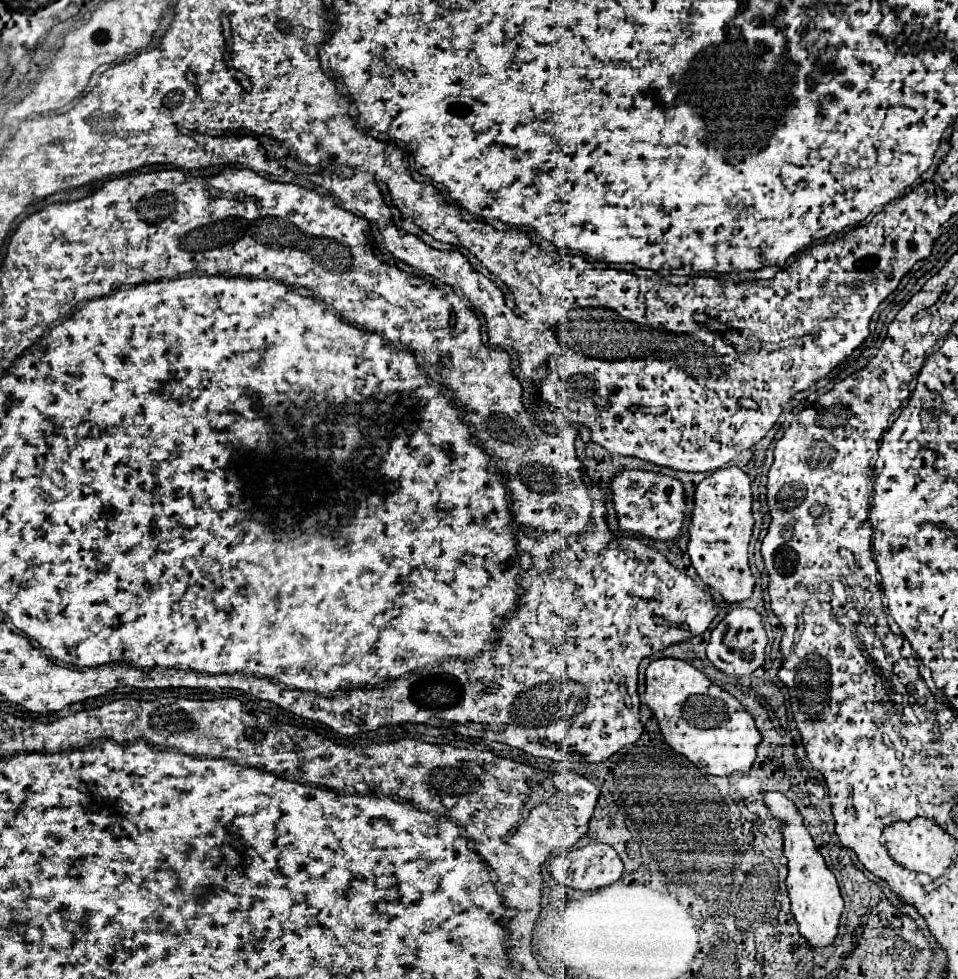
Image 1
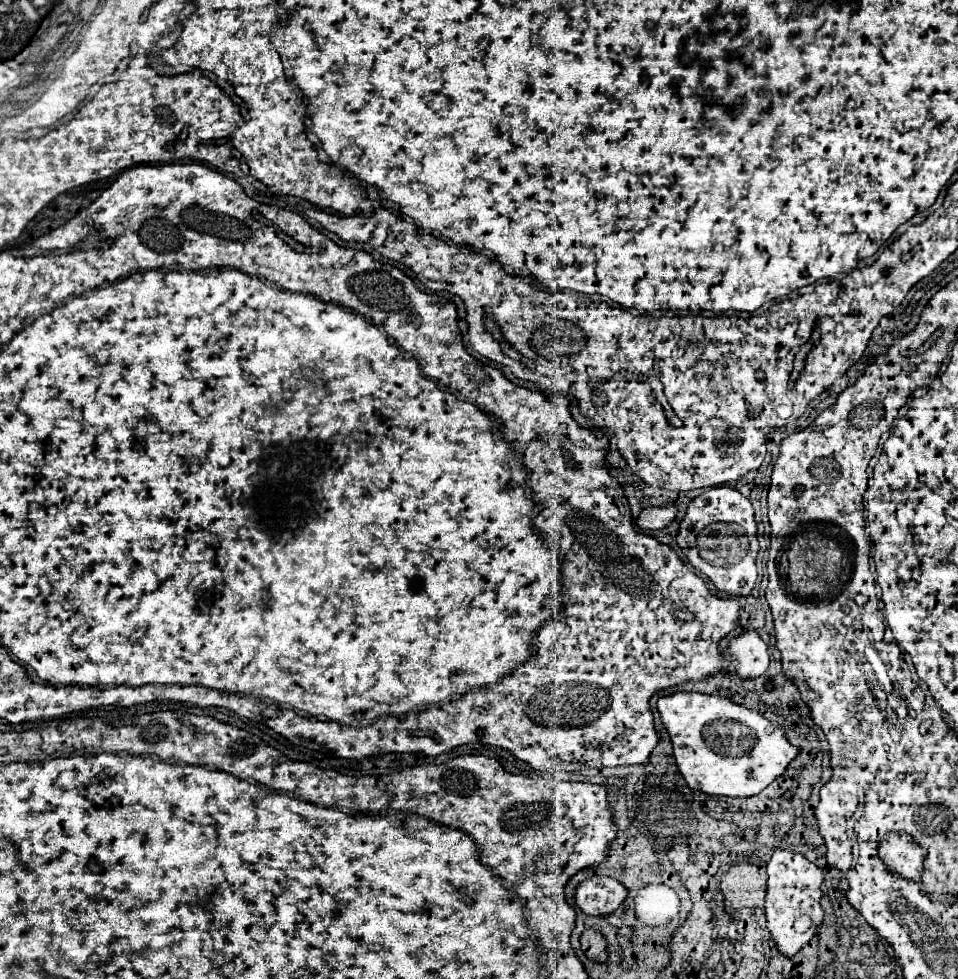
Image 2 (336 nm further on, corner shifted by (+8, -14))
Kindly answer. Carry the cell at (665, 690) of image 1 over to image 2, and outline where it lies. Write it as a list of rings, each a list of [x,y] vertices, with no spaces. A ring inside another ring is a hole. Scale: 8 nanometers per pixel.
[[[673,692],[657,700],[657,710],[671,736],[673,754],[675,754],[681,776],[685,778],[689,788],[705,792],[705,794],[741,796],[741,798],[755,796],[765,786],[769,786],[775,778],[779,778],[785,772],[787,764],[799,752],[799,748],[787,742],[783,730],[771,724],[769,720],[765,720],[759,712],[743,708],[721,696],[709,696],[699,692]]]

